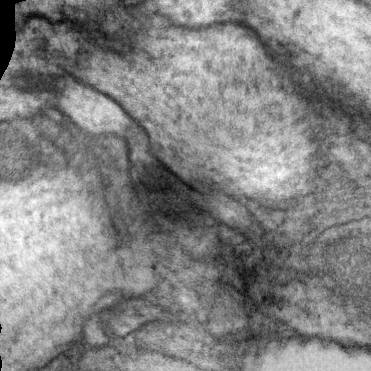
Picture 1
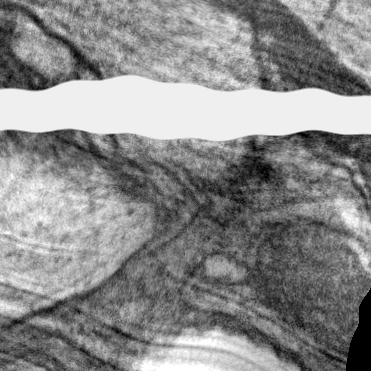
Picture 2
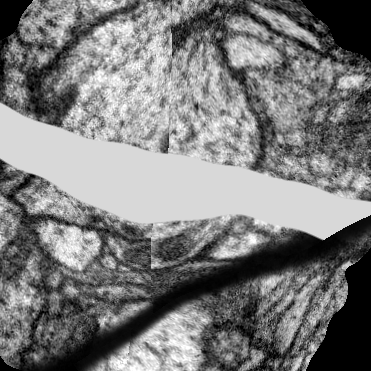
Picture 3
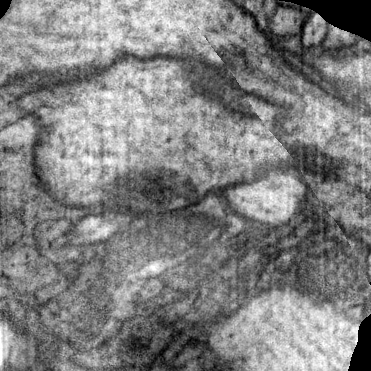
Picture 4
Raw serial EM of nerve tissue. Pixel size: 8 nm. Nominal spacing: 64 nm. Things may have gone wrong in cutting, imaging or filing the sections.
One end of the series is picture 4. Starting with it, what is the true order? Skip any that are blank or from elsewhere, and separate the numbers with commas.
4, 3, 1, 2

